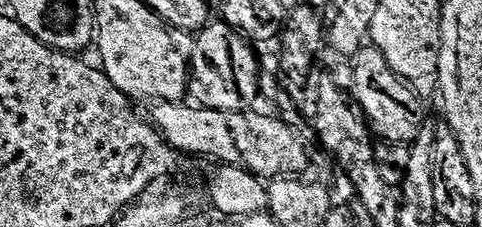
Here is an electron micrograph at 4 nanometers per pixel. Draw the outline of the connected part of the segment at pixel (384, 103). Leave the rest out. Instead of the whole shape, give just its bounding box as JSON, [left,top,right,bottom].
[348,45,422,145]

